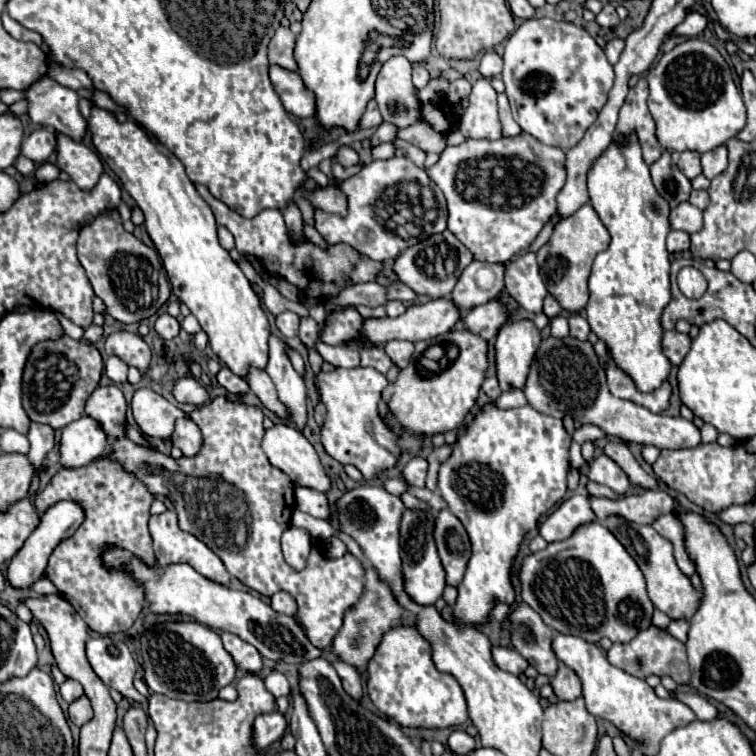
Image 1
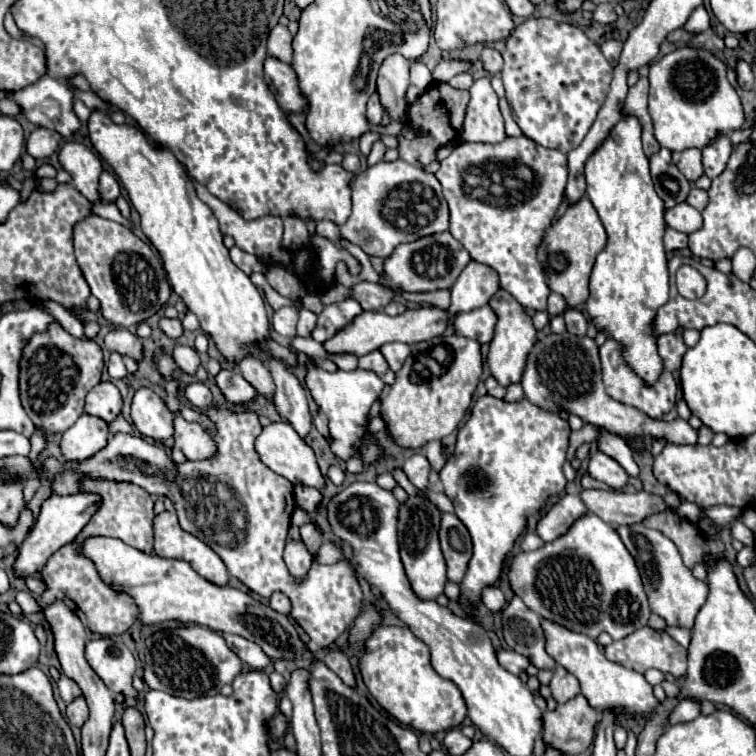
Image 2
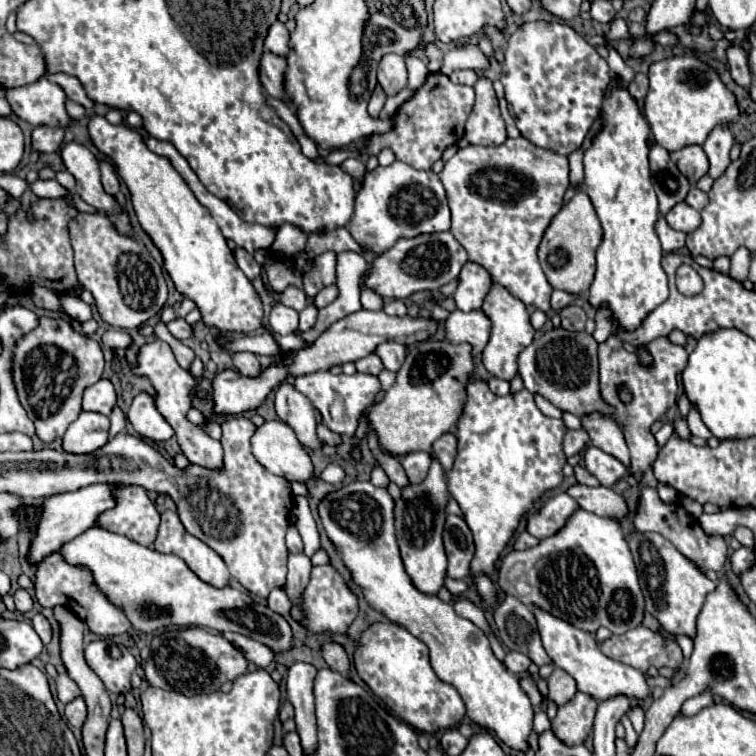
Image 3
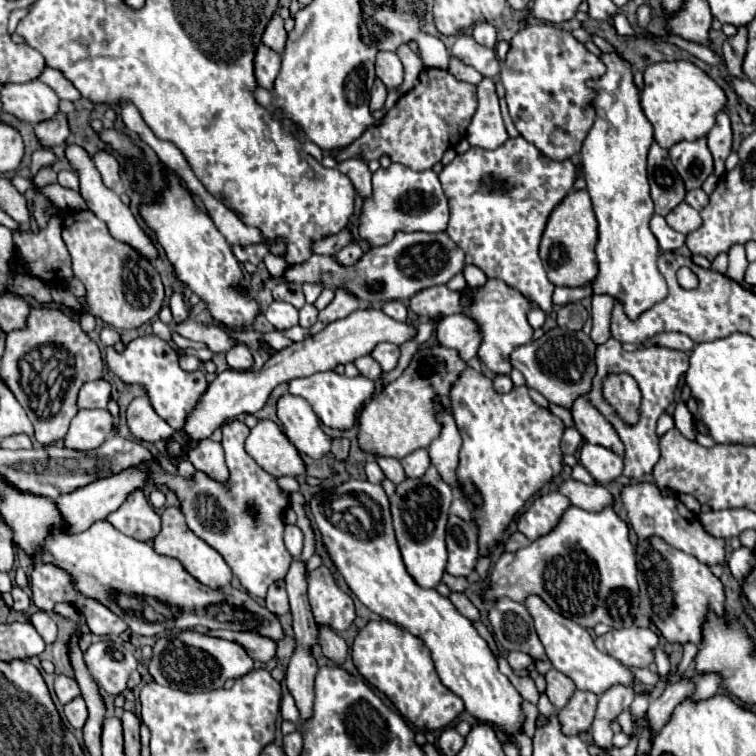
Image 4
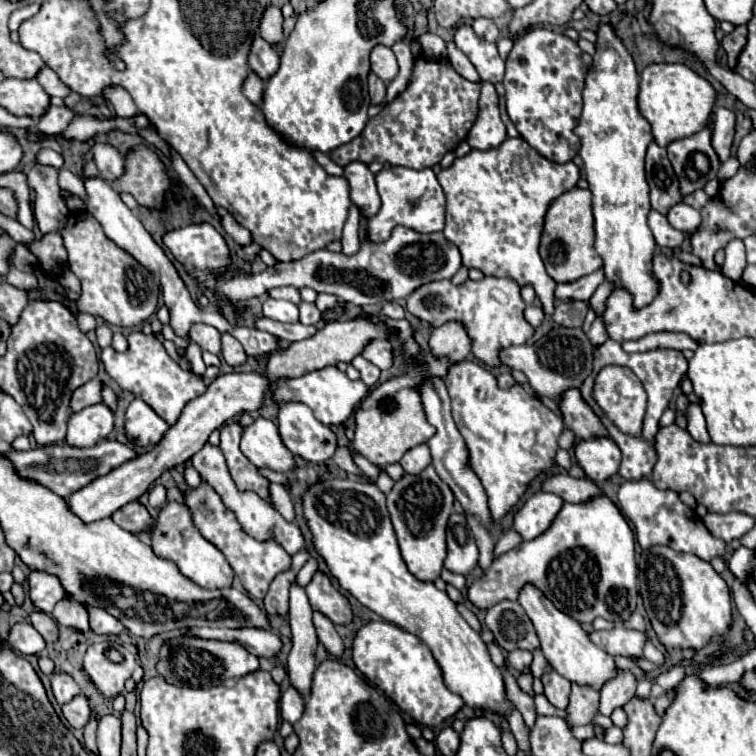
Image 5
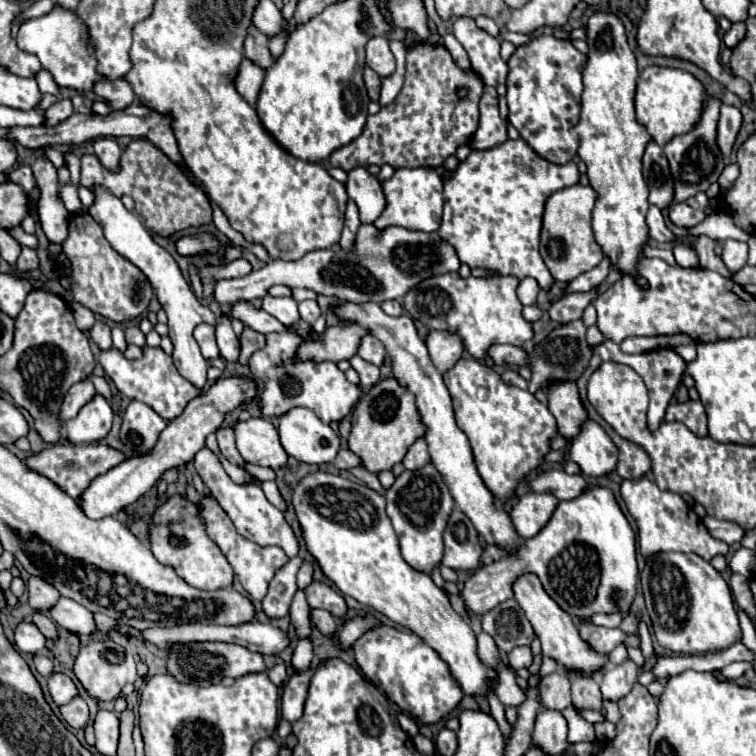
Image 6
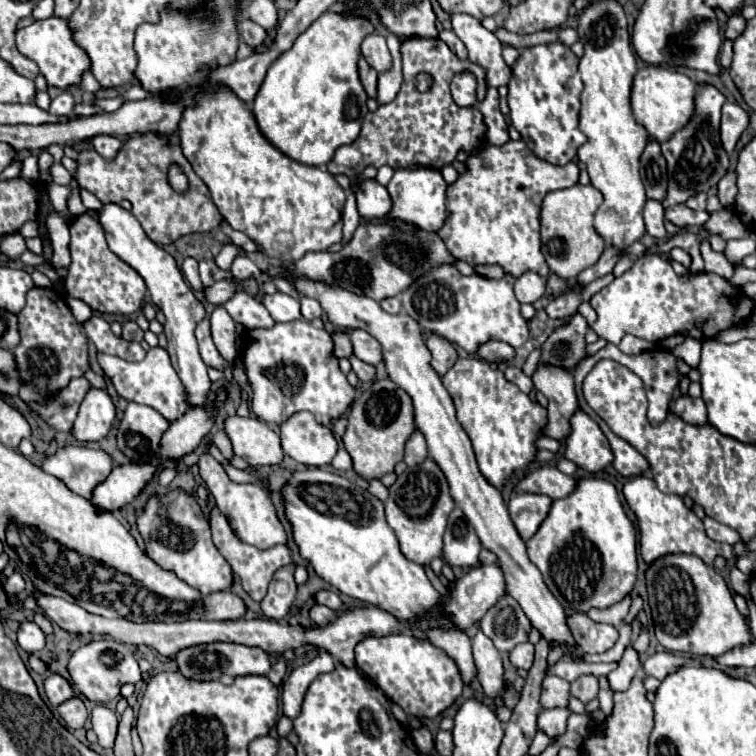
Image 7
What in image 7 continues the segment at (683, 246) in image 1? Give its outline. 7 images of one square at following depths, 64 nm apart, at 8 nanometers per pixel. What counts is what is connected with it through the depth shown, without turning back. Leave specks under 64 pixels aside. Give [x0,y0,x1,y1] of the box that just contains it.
[644,200,668,240]

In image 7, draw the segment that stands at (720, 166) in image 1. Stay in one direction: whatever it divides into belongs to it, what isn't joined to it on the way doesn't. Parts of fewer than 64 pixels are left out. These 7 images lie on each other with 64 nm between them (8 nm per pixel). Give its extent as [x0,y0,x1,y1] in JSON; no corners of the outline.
[720,102,748,154]

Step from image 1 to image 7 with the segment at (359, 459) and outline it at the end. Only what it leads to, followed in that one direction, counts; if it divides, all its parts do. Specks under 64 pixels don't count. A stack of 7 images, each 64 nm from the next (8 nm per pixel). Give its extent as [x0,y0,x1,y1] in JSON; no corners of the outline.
[244,320,356,426]

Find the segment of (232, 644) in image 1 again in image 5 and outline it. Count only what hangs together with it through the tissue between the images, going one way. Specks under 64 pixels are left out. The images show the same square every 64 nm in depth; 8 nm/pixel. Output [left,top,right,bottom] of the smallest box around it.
[188,628,280,658]

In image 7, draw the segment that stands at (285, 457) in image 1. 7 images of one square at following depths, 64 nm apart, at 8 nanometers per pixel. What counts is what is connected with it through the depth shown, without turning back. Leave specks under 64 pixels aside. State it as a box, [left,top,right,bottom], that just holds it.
[226,416,284,466]

